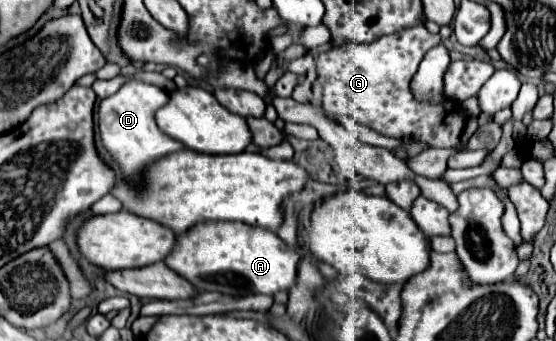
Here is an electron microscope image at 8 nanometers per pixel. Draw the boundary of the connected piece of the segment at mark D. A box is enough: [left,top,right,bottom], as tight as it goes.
[98,79,184,179]

